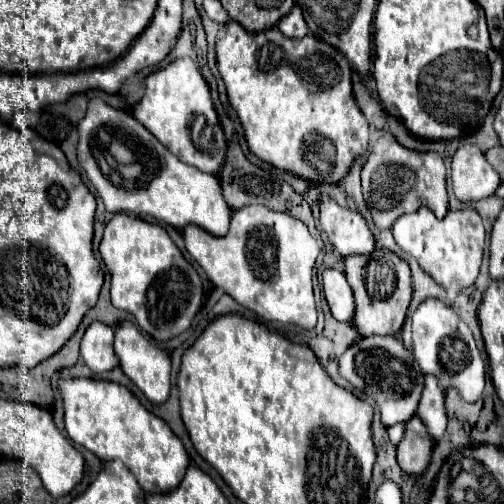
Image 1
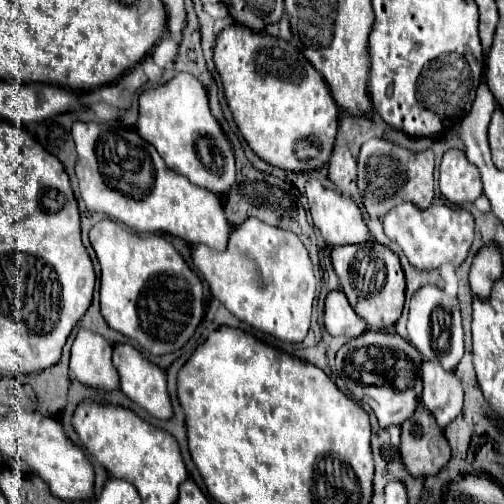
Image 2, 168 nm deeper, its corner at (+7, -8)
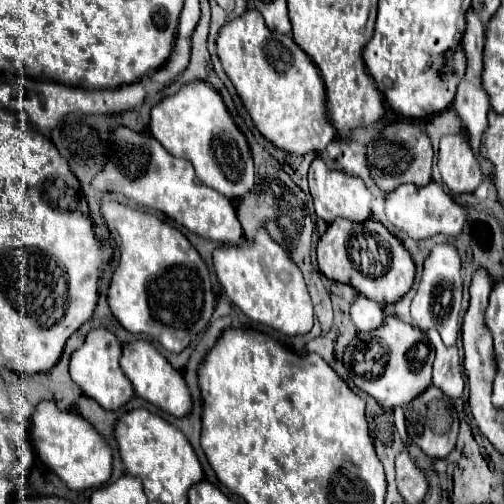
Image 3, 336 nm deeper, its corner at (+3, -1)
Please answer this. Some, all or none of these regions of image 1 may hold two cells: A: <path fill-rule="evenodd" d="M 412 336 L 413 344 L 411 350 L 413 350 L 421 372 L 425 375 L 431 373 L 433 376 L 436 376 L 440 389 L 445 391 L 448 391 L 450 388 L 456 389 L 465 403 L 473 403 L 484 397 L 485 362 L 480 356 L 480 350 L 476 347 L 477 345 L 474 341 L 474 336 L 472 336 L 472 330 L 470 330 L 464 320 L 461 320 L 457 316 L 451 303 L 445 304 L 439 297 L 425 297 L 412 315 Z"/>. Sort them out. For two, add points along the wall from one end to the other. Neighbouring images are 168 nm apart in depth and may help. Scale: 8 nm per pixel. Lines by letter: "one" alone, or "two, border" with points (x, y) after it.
A: one

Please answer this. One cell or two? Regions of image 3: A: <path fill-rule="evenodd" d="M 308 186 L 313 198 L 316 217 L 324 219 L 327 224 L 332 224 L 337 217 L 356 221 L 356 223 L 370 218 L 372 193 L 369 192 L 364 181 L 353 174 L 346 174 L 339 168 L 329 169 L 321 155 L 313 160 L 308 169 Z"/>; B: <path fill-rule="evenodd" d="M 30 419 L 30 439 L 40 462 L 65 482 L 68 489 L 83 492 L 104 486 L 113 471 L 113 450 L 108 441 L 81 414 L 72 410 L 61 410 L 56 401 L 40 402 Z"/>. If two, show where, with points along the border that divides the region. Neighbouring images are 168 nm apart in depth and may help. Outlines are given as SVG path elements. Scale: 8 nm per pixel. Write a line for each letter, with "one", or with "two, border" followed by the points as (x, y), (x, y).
A: one
B: one

